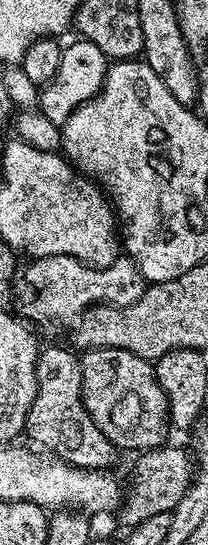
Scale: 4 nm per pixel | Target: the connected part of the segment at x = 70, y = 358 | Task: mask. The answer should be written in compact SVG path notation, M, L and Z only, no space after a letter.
M51 345L48 349L47 346L40 348L35 368L37 395L27 412L25 433L36 441L36 446L42 447L59 460L66 461L68 465L75 465L78 469L103 471L111 467L107 465L114 463L117 448L98 429L97 423L83 405L80 358L68 349L62 349L59 345Z

